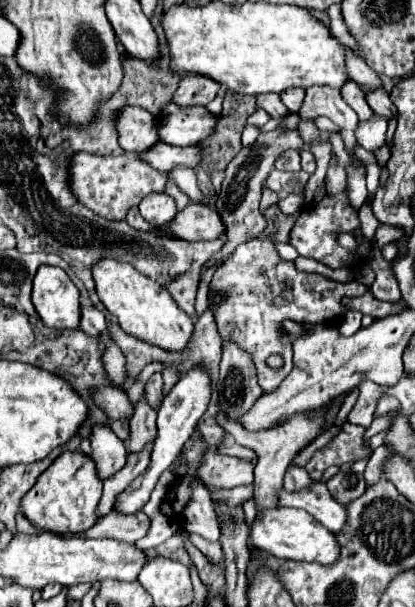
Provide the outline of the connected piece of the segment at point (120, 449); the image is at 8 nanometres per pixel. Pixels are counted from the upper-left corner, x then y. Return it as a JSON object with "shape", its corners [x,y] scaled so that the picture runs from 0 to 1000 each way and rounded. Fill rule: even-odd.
{"shape":[[[260,702],[222,705],[217,728],[222,728],[222,758],[231,758],[231,774],[246,791],[275,784],[299,771],[308,751],[304,735]]]}

